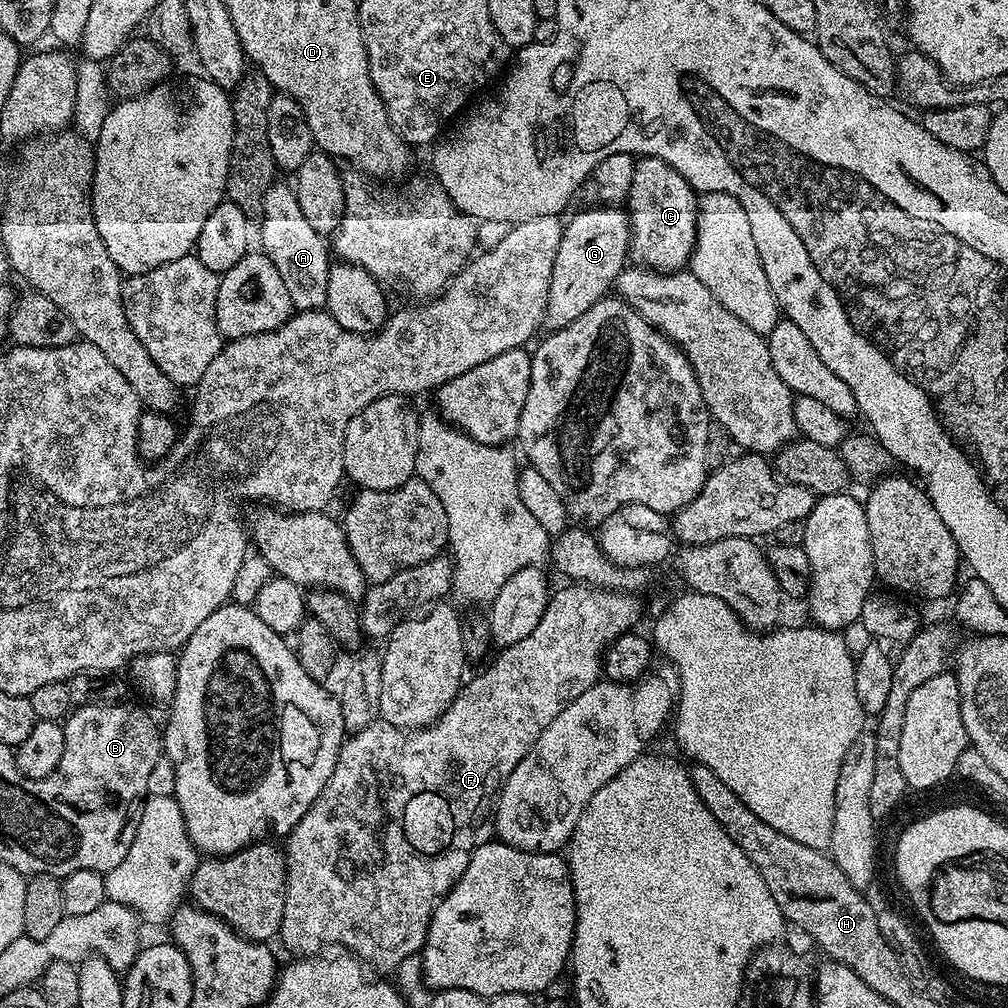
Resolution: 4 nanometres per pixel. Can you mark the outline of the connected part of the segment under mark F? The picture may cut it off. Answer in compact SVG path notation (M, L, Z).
M575 582L567 586L569 588L560 588L557 592L555 589L551 593L546 610L542 618L538 618L538 626L534 626L532 633L526 634L522 642L514 642L514 646L499 649L500 657L481 676L474 677L472 681L469 679L461 687L454 702L450 702L450 706L433 724L429 724L427 728L409 730L390 726L386 721L378 719L370 726L351 733L345 739L338 754L338 762L334 766L334 774L330 774L326 786L322 786L318 798L314 798L310 810L306 810L298 826L294 826L294 830L286 837L288 889L278 940L279 943L284 943L286 951L293 952L291 954L293 957L307 958L331 949L328 948L331 944L341 944L344 947L341 949L345 953L363 960L369 969L380 974L392 974L404 958L419 953L423 949L428 937L428 923L431 922L437 905L465 872L472 852L478 846L487 844L493 839L494 801L499 793L500 785L506 782L506 778L510 778L514 766L518 766L518 762L526 758L534 742L538 742L542 730L546 730L546 726L550 726L550 722L554 722L554 718L558 718L558 714L562 714L562 710L566 710L566 706L574 702L578 694L586 694L590 686L598 683L602 676L602 661L609 647L619 636L629 635L635 629L632 627L640 620L641 597L639 595L610 588L594 588Z

